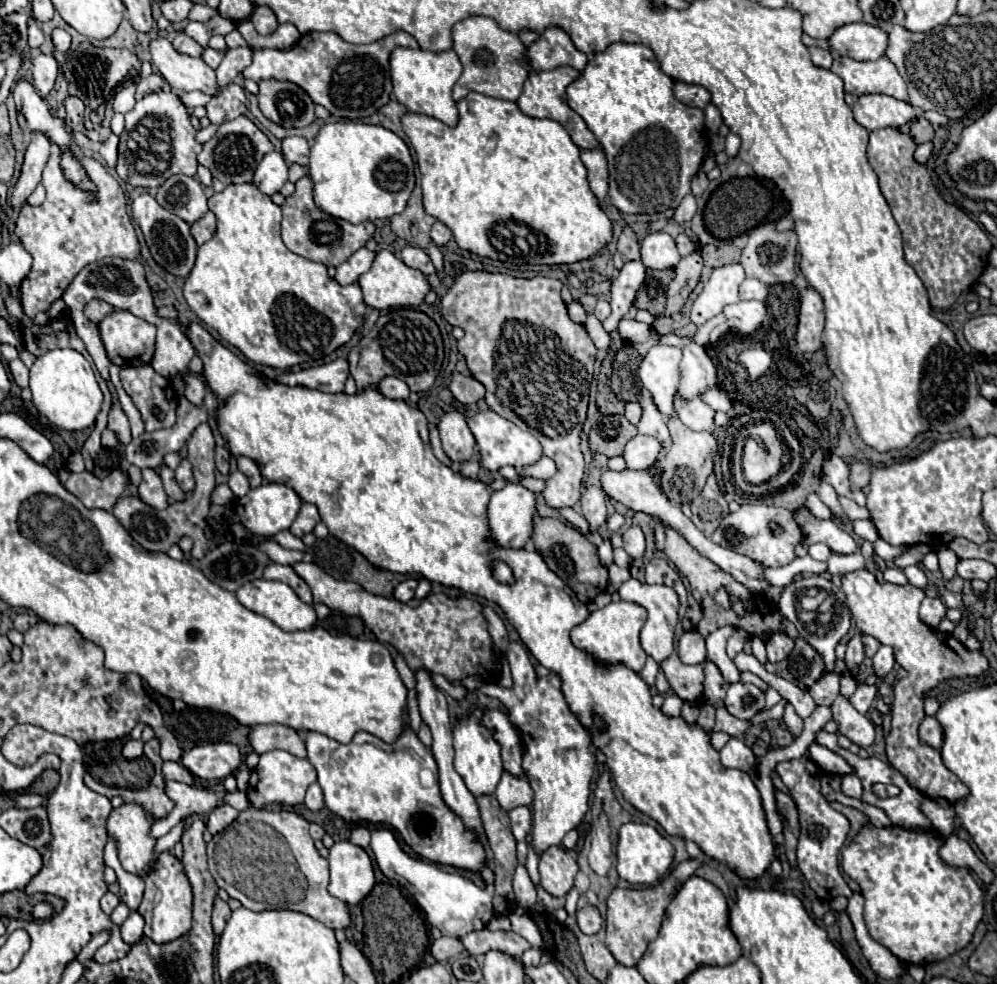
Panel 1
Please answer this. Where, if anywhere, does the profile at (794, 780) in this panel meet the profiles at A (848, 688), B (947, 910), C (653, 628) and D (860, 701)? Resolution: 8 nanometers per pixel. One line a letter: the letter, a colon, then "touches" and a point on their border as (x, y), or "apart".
A: apart
B: touches (840, 857)
C: apart
D: apart

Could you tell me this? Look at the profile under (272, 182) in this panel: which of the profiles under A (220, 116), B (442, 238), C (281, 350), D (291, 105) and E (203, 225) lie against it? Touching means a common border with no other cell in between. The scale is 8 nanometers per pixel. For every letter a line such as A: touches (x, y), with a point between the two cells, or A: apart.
A: apart
B: apart
C: touches (261, 190)
D: apart
E: apart

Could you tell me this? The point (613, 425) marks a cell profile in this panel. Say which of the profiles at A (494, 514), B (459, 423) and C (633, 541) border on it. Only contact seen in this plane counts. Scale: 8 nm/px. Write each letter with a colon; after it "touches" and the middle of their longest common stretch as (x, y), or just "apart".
A: apart
B: apart
C: apart

